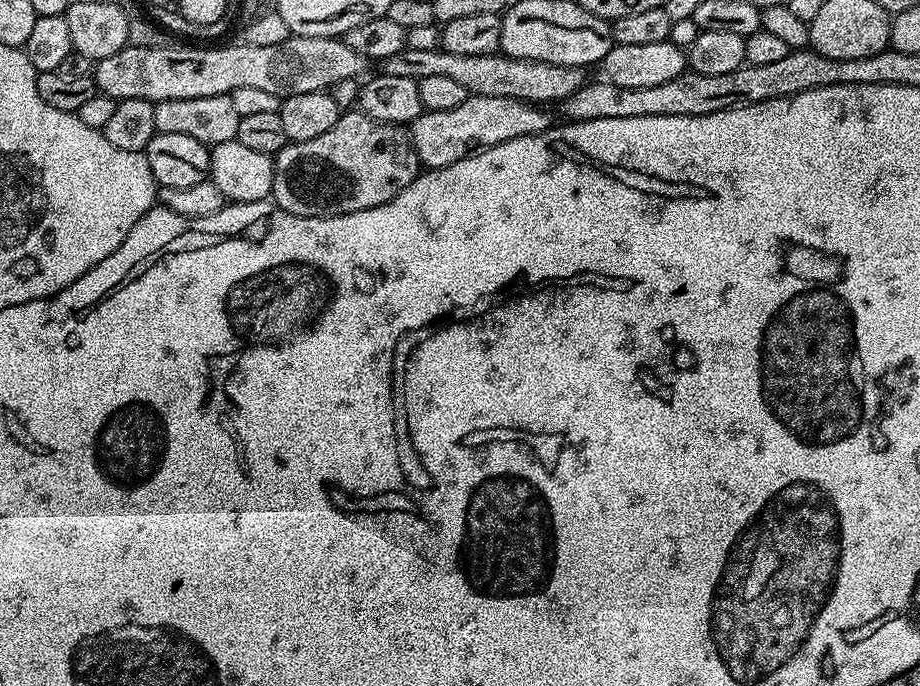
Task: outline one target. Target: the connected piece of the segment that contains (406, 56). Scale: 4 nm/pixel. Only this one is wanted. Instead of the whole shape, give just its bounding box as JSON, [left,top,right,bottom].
[382,47,586,106]

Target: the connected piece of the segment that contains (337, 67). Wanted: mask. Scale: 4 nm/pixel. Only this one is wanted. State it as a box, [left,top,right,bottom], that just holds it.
[94,34,366,102]

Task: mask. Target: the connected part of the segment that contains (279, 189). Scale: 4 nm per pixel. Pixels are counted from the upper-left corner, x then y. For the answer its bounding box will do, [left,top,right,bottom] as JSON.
[271,110,422,216]

